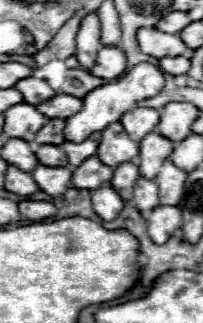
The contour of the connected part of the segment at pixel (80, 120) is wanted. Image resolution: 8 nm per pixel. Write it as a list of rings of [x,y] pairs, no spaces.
[[[142,62],[142,64],[134,66],[126,74],[122,74],[120,78],[100,86],[98,90],[92,90],[84,98],[82,110],[66,120],[66,140],[70,140],[70,142],[84,142],[92,132],[102,132],[108,124],[118,122],[124,112],[128,112],[138,102],[156,96],[162,88],[164,88],[164,74],[162,74],[162,70],[158,66],[148,64],[148,62]]]

